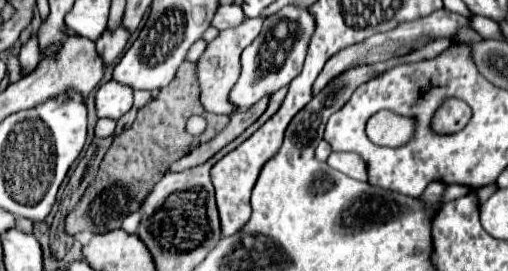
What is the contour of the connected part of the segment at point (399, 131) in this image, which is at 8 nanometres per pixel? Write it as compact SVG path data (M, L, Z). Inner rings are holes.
M378 111L368 119L366 133L372 143L384 147L400 147L412 139L414 121L390 111Z

